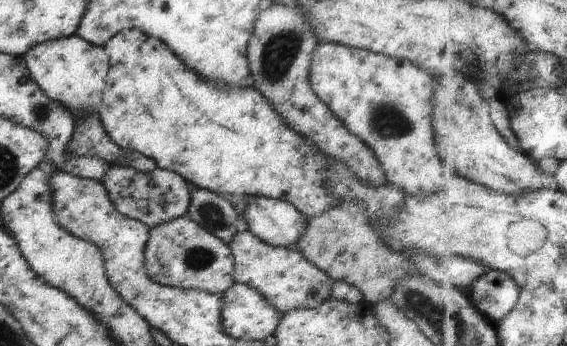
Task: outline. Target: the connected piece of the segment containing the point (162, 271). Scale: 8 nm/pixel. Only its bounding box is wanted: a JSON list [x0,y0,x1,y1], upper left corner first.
[142,216,234,292]

